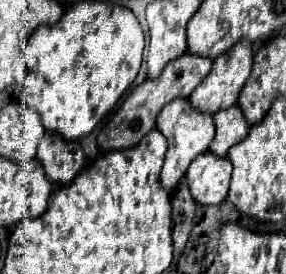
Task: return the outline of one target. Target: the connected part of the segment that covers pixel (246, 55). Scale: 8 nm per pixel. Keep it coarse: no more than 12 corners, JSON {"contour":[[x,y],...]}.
{"contour":[[242,40],[214,60],[190,96],[216,114],[234,106],[250,70]]}

